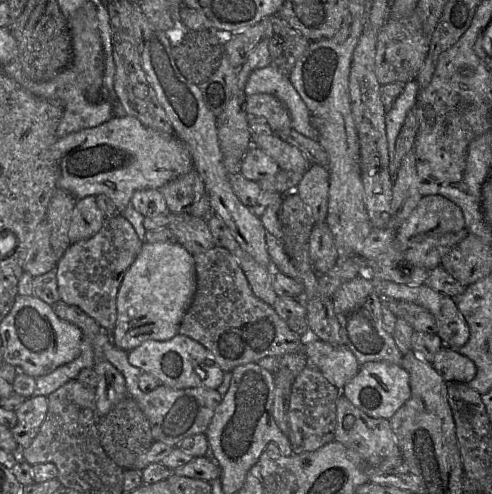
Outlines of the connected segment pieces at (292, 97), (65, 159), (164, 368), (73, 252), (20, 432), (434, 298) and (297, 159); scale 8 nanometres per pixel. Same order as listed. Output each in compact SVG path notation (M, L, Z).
M268 65L253 71L245 85L246 96L266 93L275 96L287 108L291 127L301 131L303 125L309 124L309 110L288 77L275 66Z
M129 115L114 116L99 126L57 138L50 147L50 160L55 164L57 188L69 192L76 200L104 195L111 200L120 213L130 204L136 190L160 189L169 181L194 169L191 152L179 138L153 131L137 118Z
M177 334L167 341L147 340L128 351L129 363L142 372L149 373L161 384L173 389L206 387L217 389L225 372L215 363L213 355L199 342Z
M122 215L106 218L95 235L70 244L58 259L55 271L60 301L80 308L101 328L112 331L117 318L116 298L120 284L143 243Z
M44 396L28 397L15 409L17 424L10 431L19 451L28 447L37 436L47 409L47 398Z
M373 279L373 291L385 298L411 302L427 309L435 319L436 334L441 338L443 347L459 349L469 339L469 325L454 298L424 283L405 285L381 279Z
M253 134L252 144L275 160L281 170L306 171L312 165L298 148L283 141L277 134Z

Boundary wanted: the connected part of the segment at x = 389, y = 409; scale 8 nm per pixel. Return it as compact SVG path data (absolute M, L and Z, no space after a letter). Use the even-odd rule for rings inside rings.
M367 362L341 389L341 395L372 418L390 419L411 396L409 374L401 366L389 362Z

